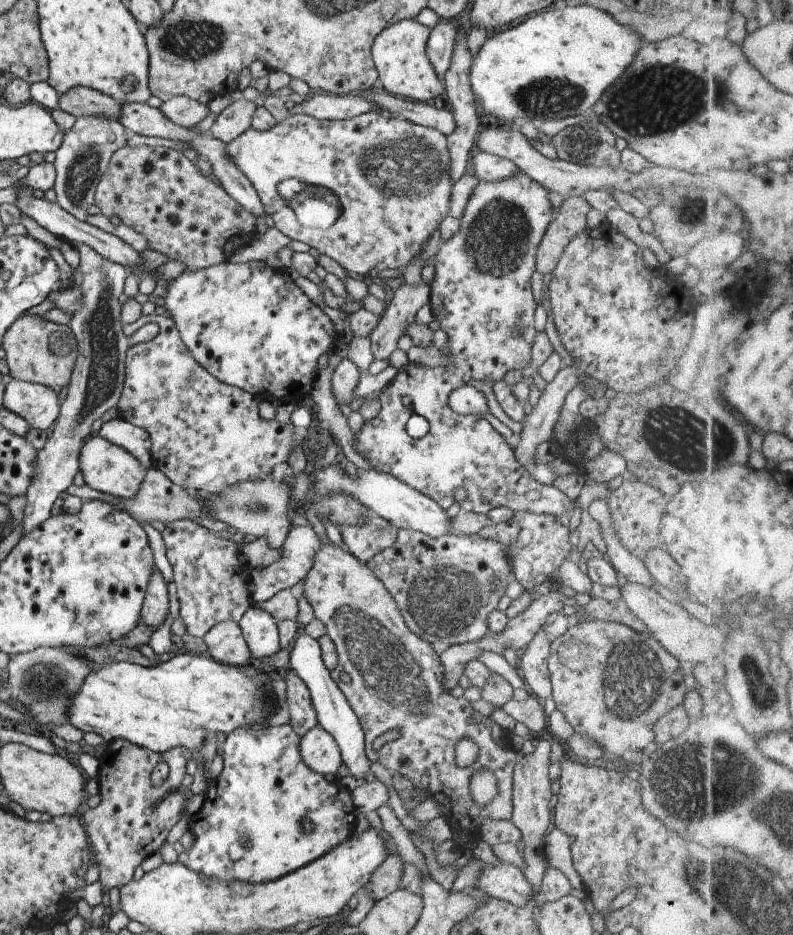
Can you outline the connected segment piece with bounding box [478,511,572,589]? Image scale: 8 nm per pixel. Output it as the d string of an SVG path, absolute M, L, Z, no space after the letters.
M513 512L506 522L489 524L481 528L478 534L493 542L499 542L509 558L512 578L523 589L531 589L544 582L553 580L557 568L567 560L572 546L569 545L569 530L555 520L551 514L531 514L531 512Z

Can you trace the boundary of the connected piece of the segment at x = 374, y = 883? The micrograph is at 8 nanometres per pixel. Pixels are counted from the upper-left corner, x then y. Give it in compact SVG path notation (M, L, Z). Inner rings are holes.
M401 853L391 854L373 870L369 882L365 884L365 890L369 892L373 902L377 902L390 892L399 889L399 876L401 876L404 863L406 862L402 860Z

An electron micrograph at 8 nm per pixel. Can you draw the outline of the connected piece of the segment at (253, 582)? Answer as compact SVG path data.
M309 523L306 526L291 525L284 543L279 549L279 558L266 567L251 570L251 580L247 584L249 598L255 604L269 600L283 589L293 589L294 586L298 586L305 574L309 572L309 568L313 566L313 556L321 548L321 545L317 534L313 532Z

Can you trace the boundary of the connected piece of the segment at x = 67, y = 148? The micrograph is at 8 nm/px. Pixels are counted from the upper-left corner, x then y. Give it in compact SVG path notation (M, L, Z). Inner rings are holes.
M78 116L73 126L63 135L57 150L53 151L54 183L56 203L73 218L85 221L87 208L93 205L94 190L105 170L111 155L126 142L128 133L118 120L107 120L103 116Z

